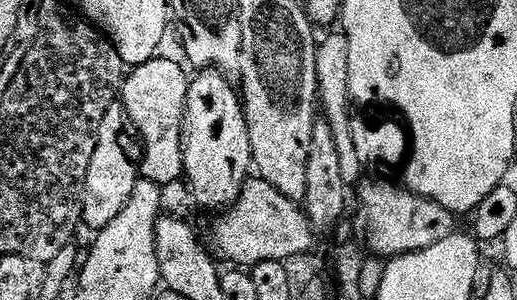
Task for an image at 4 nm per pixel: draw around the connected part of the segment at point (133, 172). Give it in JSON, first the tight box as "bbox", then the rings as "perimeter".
{"bbox":[82,103,140,234],"perimeter":[[[114,103],[104,114],[104,122],[98,131],[96,154],[92,154],[92,166],[88,166],[86,187],[82,190],[82,224],[91,228],[91,233],[97,234],[102,228],[128,206],[128,198],[132,198],[132,190],[140,179],[139,169],[126,157],[122,149],[122,120],[124,124],[124,109],[121,103]]]}

